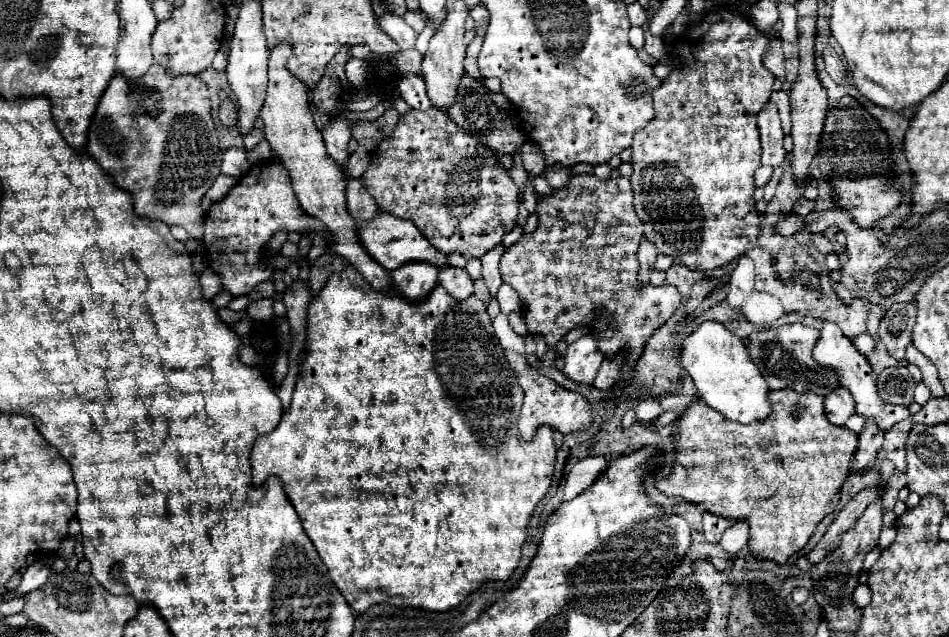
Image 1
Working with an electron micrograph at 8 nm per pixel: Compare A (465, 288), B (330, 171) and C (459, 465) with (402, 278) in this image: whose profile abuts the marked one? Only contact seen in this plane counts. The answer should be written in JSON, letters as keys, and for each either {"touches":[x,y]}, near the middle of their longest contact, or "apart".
{"A":{"touches":[437,276]},"B":{"touches":[390,279]},"C":{"touches":[413,299]}}

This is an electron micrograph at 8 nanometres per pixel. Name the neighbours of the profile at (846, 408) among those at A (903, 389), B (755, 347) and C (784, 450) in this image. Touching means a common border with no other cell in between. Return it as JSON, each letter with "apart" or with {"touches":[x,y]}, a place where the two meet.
{"A":"apart","B":{"touches":[832,391]},"C":{"touches":[827,416]}}

